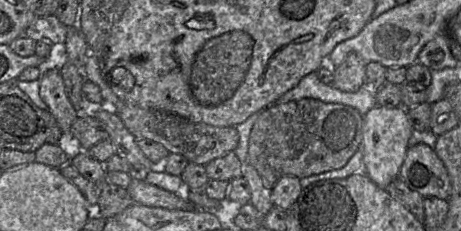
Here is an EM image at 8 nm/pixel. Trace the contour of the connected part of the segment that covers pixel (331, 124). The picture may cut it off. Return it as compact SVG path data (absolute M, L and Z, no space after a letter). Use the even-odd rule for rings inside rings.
M314 98L272 104L262 110L254 123L248 140L247 163L261 176L266 187L272 188L284 176L307 177L342 168L358 150L363 137L364 114L354 107L326 103Z

